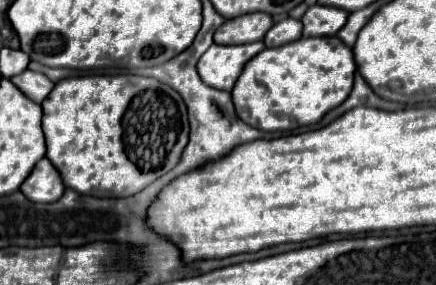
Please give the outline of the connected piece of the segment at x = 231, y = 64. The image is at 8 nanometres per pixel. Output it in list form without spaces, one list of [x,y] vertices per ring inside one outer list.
[[[246,43],[246,45],[212,45],[198,61],[198,73],[202,81],[214,89],[230,91],[242,73],[244,65],[258,55],[266,45]]]

